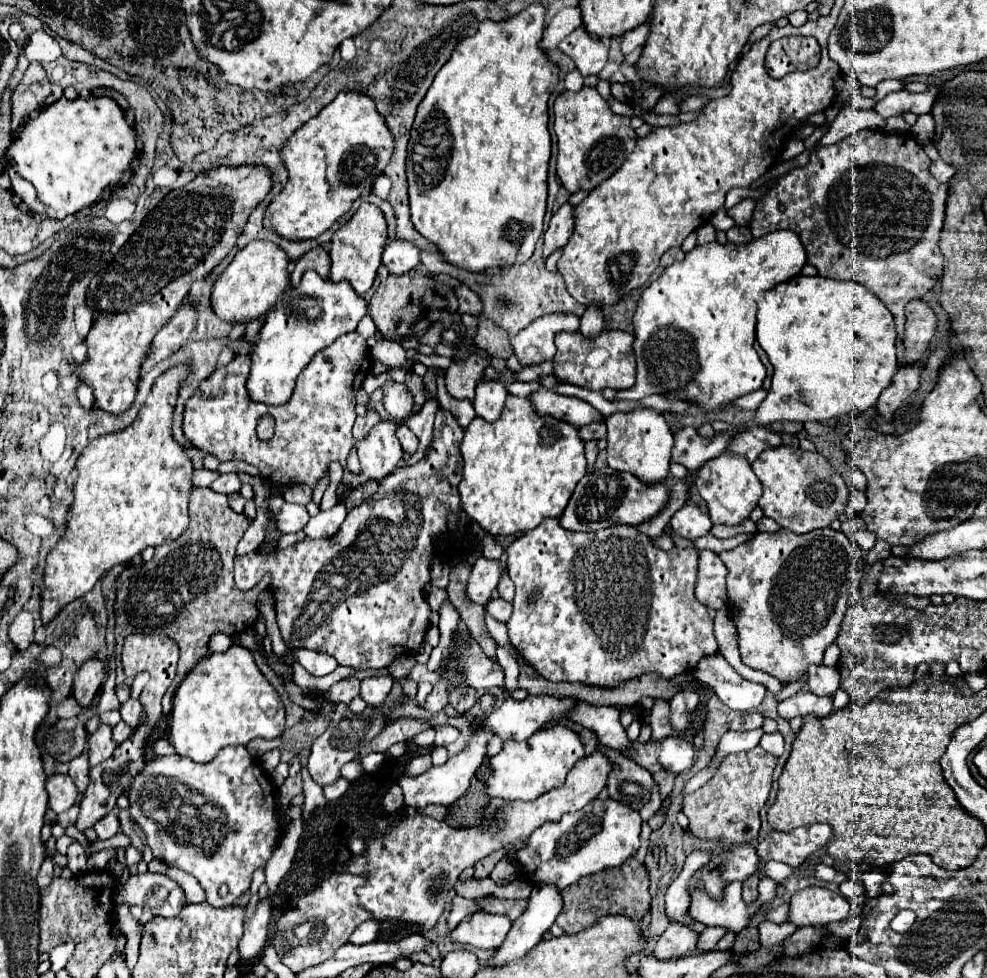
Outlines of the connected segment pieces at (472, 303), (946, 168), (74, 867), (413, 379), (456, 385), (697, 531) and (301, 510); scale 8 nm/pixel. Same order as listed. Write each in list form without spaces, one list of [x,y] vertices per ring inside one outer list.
[[[460,285],[456,287],[456,295],[460,301],[460,307],[458,307],[460,313],[470,313],[476,317],[482,313],[482,299],[472,289],[468,289],[466,285]]]
[[[938,159],[938,161],[932,161],[932,163],[930,163],[930,173],[932,173],[938,181],[948,183],[950,177],[952,177],[956,171],[954,171],[952,165],[946,165],[942,159]]]
[[[72,843],[72,845],[68,847],[66,857],[68,857],[68,869],[70,869],[74,875],[86,873],[86,859],[88,859],[88,857],[86,857],[86,851],[82,849],[80,843]]]
[[[408,371],[408,373],[406,373],[406,387],[408,387],[408,391],[410,391],[412,397],[414,397],[414,407],[412,407],[412,413],[410,413],[410,417],[414,417],[414,415],[422,409],[422,405],[426,403],[422,377],[416,375],[414,371]]]
[[[470,355],[464,361],[452,361],[446,369],[446,389],[456,399],[474,399],[474,387],[478,385],[484,369],[490,365],[492,355]]]
[[[686,503],[680,511],[674,513],[672,521],[672,531],[678,535],[678,537],[684,537],[684,539],[698,539],[702,535],[706,535],[712,527],[712,521],[710,517],[700,511],[696,505],[692,503]]]
[[[284,503],[280,513],[276,515],[276,523],[278,529],[284,533],[298,533],[304,529],[304,525],[308,523],[310,515],[306,511],[304,505],[296,505],[296,503]]]

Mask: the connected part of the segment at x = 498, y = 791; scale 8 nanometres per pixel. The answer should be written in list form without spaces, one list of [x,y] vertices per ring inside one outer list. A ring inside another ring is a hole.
[[[554,725],[550,729],[538,731],[526,741],[504,741],[502,751],[490,757],[492,775],[486,781],[488,795],[506,801],[516,801],[516,799],[534,801],[542,793],[562,787],[566,775],[582,757],[584,757],[582,737],[564,725]]]

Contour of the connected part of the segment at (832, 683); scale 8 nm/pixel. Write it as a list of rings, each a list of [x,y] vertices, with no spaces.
[[[810,665],[806,683],[816,695],[834,695],[834,691],[840,687],[840,673],[836,667]]]

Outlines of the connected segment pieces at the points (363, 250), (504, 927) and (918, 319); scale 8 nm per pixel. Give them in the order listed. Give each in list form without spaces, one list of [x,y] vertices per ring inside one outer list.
[[[362,203],[360,209],[352,215],[352,219],[344,227],[340,227],[332,237],[330,279],[334,283],[346,279],[352,283],[358,295],[364,295],[372,287],[376,279],[376,271],[382,265],[382,249],[386,241],[388,241],[388,225],[386,225],[384,213],[372,203]]]
[[[474,913],[458,923],[456,929],[450,931],[450,939],[456,943],[468,943],[480,949],[498,949],[510,931],[512,921],[506,915],[490,915],[490,913]]]
[[[914,299],[906,305],[906,363],[918,361],[930,345],[938,327],[938,317],[924,299]]]

